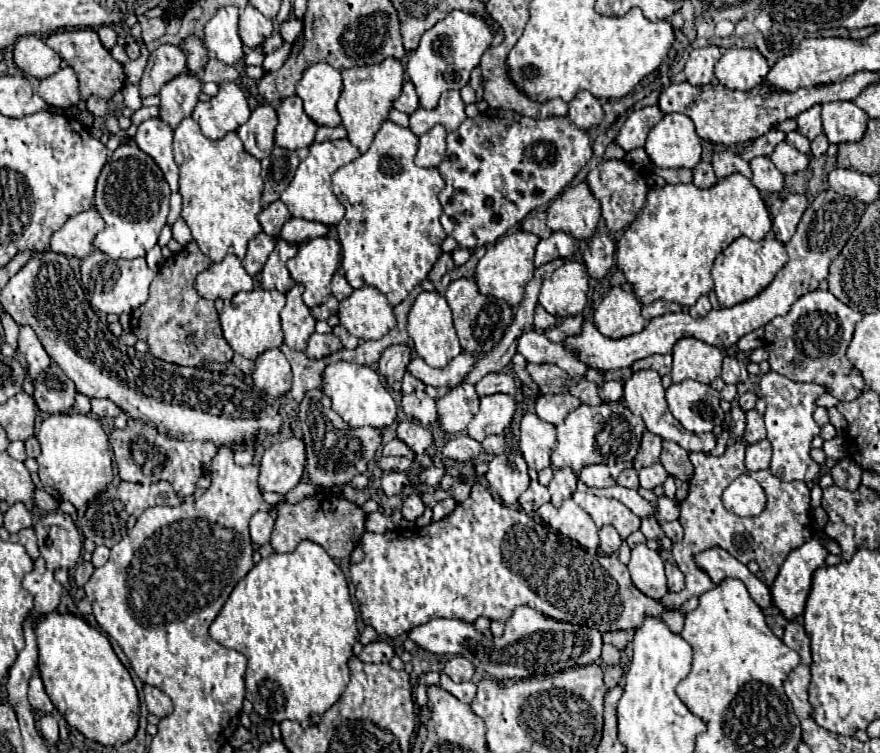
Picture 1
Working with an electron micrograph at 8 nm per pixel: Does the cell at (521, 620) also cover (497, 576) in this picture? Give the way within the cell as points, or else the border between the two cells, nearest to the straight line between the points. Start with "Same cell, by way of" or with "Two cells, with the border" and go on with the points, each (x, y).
Two cells, with the border (506, 621), (509, 621), (509, 618), (511, 618), (517, 608), (530, 606), (533, 610), (538, 610), (547, 618), (579, 626), (593, 627), (600, 632)

